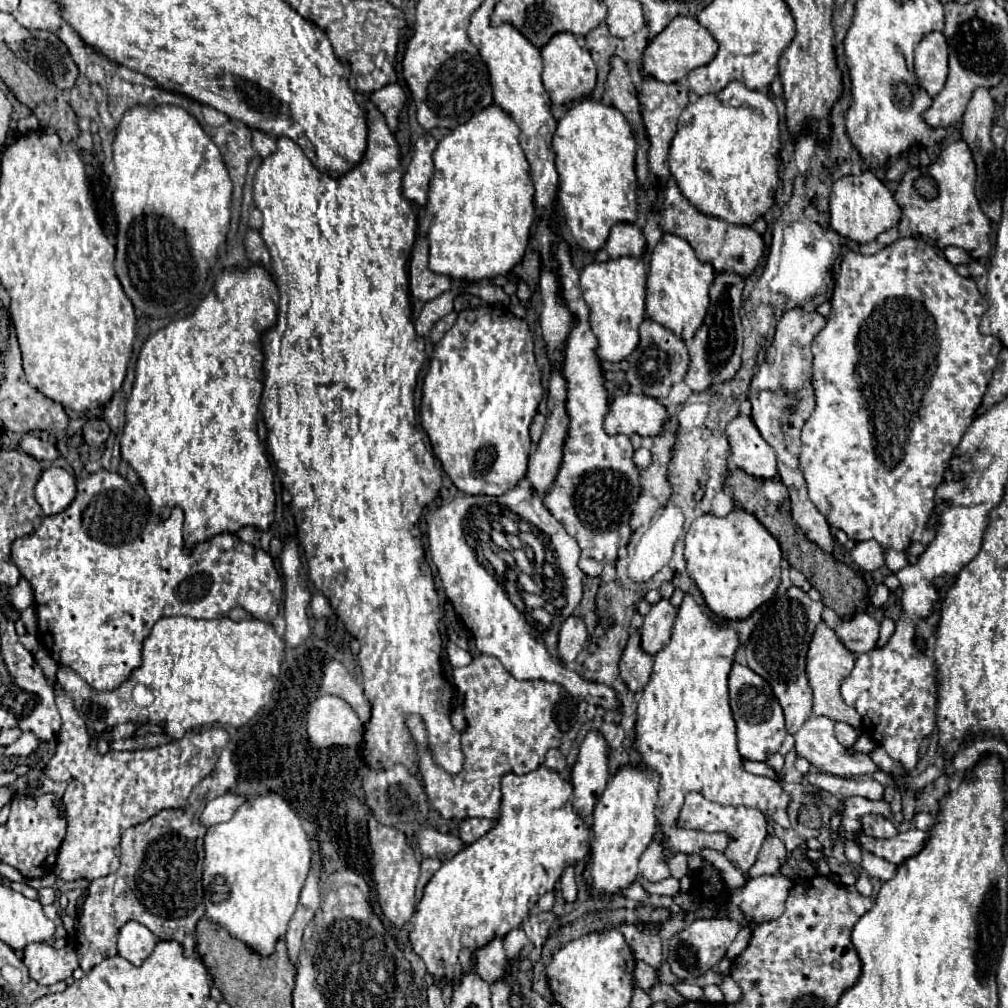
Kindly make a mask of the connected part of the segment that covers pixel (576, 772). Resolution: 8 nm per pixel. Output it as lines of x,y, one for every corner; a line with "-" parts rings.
599,730
587,732
585,740
579,746
579,756
571,772
571,784
575,788
573,808
579,816
589,816
601,798
607,778
609,746

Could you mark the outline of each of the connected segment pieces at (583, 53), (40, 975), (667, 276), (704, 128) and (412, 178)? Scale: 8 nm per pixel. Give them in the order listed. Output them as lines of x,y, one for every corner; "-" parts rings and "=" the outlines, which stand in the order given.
559,32
555,34
543,48
541,48
541,56
543,56
543,86
551,98
553,104
567,104
573,102
577,98
587,96
597,82
597,70
595,70
595,62
591,60
589,50
581,48
577,38
571,32
=
33,942
23,950
23,964
29,970
29,976
43,986
69,980
73,970
79,966
75,948
65,946
57,950
45,942
=
663,234
657,242
647,274
647,300
645,312
661,326
673,330
685,342
693,338
697,328
703,324
709,306
709,288
715,278
715,268
707,262
697,260
693,248
675,234
=
731,82
719,94
701,96
695,104
689,104
675,132
669,148
669,168
677,186
697,210
709,216
723,218
733,224
753,224
773,206
773,196
779,184
778,166
781,142
779,114
769,94
749,90
741,82
=
423,134
413,152
413,160
403,176
403,196
419,206
427,202
427,188
433,176
433,160
431,154
437,148
437,140
431,134

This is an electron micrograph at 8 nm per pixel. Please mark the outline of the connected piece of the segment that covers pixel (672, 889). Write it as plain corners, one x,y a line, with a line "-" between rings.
639,878
639,882
645,888
645,892
649,892
649,894
675,896
679,892
679,880
675,880
675,878
665,878
663,882
657,882
657,884
653,884
653,882
645,880
645,878

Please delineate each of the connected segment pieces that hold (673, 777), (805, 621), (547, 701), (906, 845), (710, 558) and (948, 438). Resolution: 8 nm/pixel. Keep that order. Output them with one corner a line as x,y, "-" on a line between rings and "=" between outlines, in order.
685,594
675,624
671,628
669,644
657,652
651,680
643,690
637,708
637,738
635,750
643,756
643,766
657,770
661,776
657,820
667,836
665,856
673,852
693,854
701,848
727,848
725,834
705,834
695,830
677,830
675,820
683,806
687,792
701,792
707,800
719,804
745,804
759,808
783,828
789,828
785,808
789,796
777,780
755,776
741,768
741,754
737,752
735,720
729,708
727,678
735,662
739,636
733,628
719,626
709,618
691,594
=
791,586
783,598
777,598
767,608
761,622
751,632
749,642
745,644
745,662
755,674
765,678
765,682
769,682
769,686
773,688
785,712
789,734
797,734
797,730
811,716
813,692
805,676
805,656
815,626
821,622
821,612
823,612
823,602
815,602
801,588
=
487,654
477,656
469,666
453,670
455,684
465,696
463,716
467,728
461,732
465,764
459,774
449,774
437,766
429,748
427,730
419,714
407,714
405,724
417,746
419,774
431,806
445,818
489,818
495,820
501,808
499,780
507,772
527,774
541,766
545,752
561,744
561,730
553,722
553,706
561,686
543,680
515,680
503,664
=
911,828
905,834
897,834
897,836
887,838
887,840
879,840
879,838
867,836
863,832
857,832
855,834
855,844
861,846
863,850
899,866
905,858
917,854
923,848
927,836
929,836
927,832
921,832
917,828
=
733,510
723,518
713,514
697,518
685,536
685,560
689,576
703,592
707,608
729,620
747,618
775,594
781,582
779,542
745,510
=
901,238
895,244
879,250
873,256
863,256
859,252
847,252
843,256
841,268
835,276
835,288
831,296
831,312
827,316
825,328
813,340
813,390
817,398
817,406
811,418
805,422
801,432
801,456
799,468
805,476
809,498
817,506
817,510
827,518
827,522
835,528
841,528
849,540
863,542
863,540
877,540
885,550
885,564
895,574
905,568
907,562
907,548
913,542
931,544
935,538
935,528
927,526
929,518
935,510
935,492
941,482
945,482
947,462
955,456
957,446
965,430
977,416
977,410
983,402
985,390
989,380
993,378
993,370
999,360
1001,342
995,336
983,336
979,332
979,322
987,310
987,300
977,290
971,278
963,278
955,272
955,266
947,262
931,244
921,238

